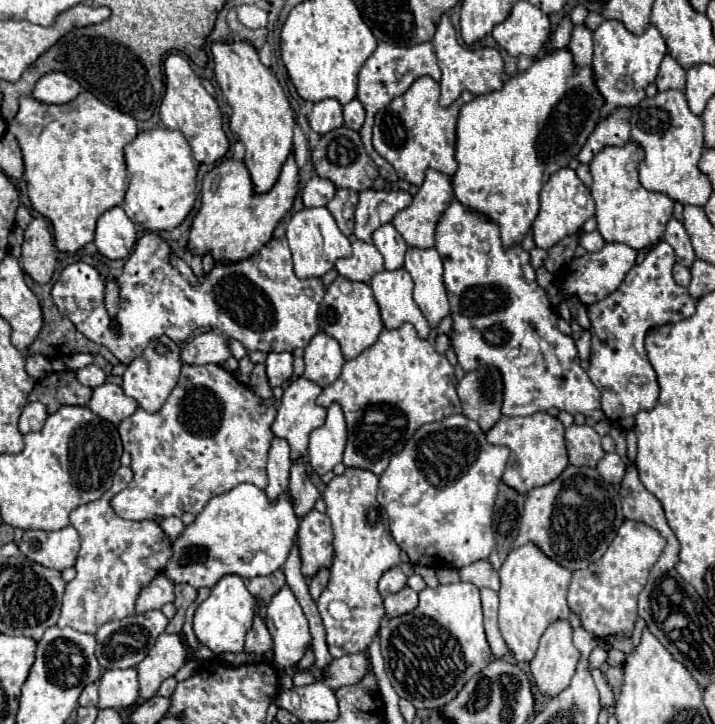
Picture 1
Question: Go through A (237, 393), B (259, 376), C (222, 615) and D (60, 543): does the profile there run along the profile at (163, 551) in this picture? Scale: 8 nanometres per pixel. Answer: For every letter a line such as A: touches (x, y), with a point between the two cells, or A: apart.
A: touches (120, 491)
B: apart
C: apart
D: touches (79, 542)

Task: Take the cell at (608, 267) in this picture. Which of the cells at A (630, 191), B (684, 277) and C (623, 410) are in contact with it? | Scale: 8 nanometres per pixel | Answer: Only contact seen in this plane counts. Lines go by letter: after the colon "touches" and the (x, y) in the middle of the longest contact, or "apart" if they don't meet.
A: touches (623, 243)
B: apart
C: touches (614, 290)

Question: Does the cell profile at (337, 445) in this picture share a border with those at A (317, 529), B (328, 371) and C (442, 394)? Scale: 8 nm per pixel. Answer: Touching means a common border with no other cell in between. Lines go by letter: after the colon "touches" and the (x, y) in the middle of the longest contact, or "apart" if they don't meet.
A: apart
B: apart
C: touches (345, 424)

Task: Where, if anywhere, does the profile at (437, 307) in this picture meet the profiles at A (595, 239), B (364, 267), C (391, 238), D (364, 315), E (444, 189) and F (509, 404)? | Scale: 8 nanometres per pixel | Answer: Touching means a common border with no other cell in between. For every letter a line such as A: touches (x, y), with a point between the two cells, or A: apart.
A: apart
B: apart
C: touches (404, 256)
D: apart
E: touches (420, 248)
F: touches (443, 279)

